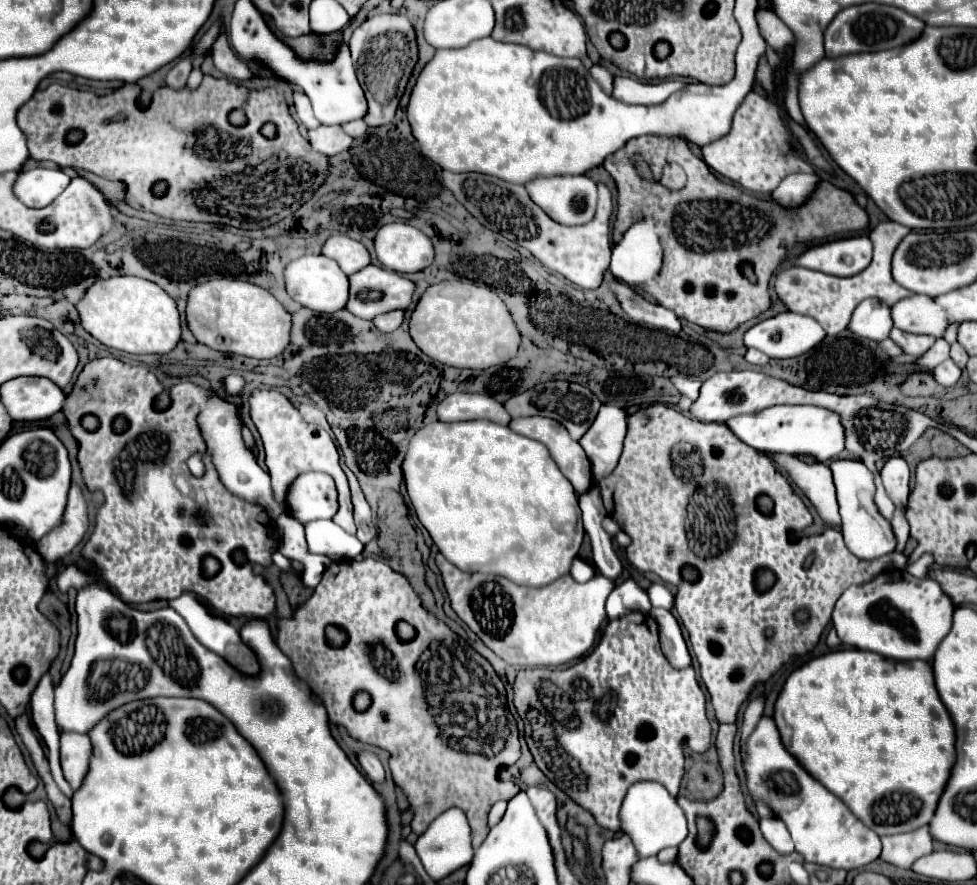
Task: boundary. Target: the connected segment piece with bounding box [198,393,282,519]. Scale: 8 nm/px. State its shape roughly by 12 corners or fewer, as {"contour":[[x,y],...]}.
{"contour":[[210,393],[198,415],[208,453],[230,493],[274,503],[270,475],[242,441],[236,405]]}

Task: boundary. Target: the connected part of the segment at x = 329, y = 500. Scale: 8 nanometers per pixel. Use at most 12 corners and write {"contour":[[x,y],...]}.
{"contour":[[304,473],[290,485],[290,515],[330,519],[338,491],[326,473]]}

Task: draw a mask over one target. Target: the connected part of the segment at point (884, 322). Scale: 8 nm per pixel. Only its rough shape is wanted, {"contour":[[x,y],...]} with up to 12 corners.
{"contour":[[864,299],[848,325],[856,339],[884,341],[890,307]]}

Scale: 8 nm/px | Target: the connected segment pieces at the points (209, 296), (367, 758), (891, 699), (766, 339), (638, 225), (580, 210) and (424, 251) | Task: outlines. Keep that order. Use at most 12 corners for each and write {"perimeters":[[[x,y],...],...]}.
{"perimeters":[[[214,277],[190,291],[194,337],[272,359],[292,315],[268,289]],[[372,751],[358,755],[372,783],[384,781],[384,767]],[[928,661],[790,673],[788,751],[880,837],[934,817],[956,729]],[[786,311],[760,321],[744,345],[772,359],[808,353],[824,337],[816,319]],[[632,223],[612,249],[610,273],[650,283],[662,267],[654,223]],[[586,175],[534,179],[530,197],[562,225],[586,225],[598,189]],[[404,221],[380,227],[380,263],[418,273],[434,263],[432,239]]]}

